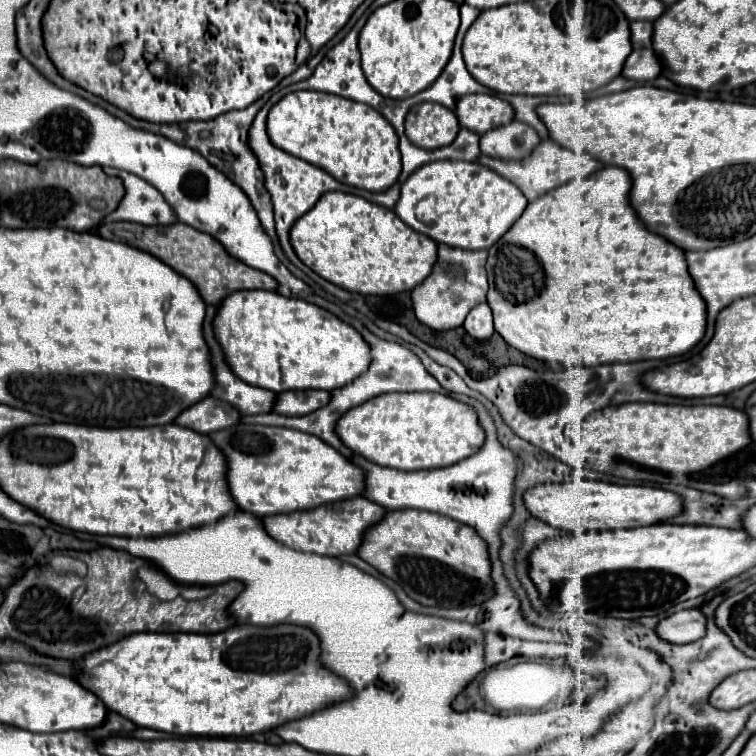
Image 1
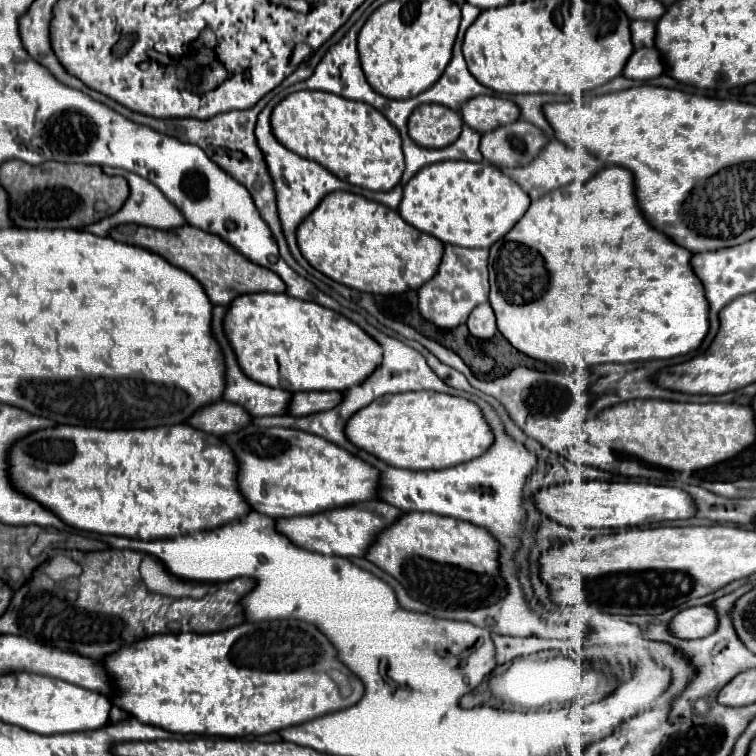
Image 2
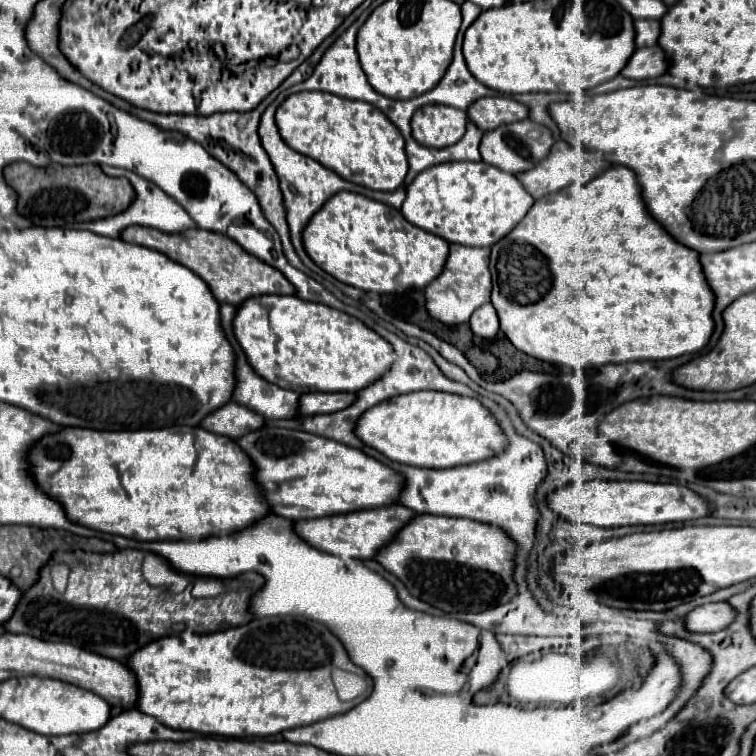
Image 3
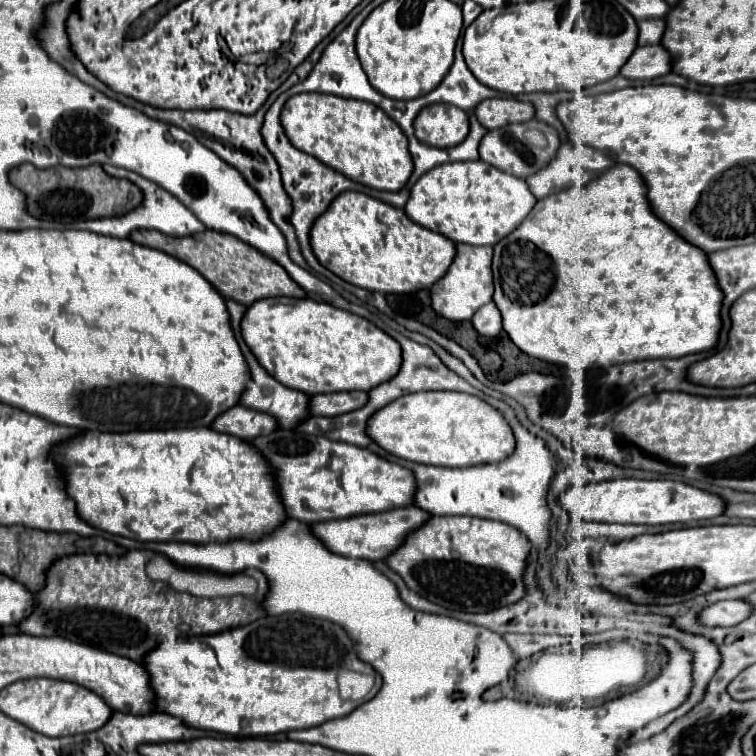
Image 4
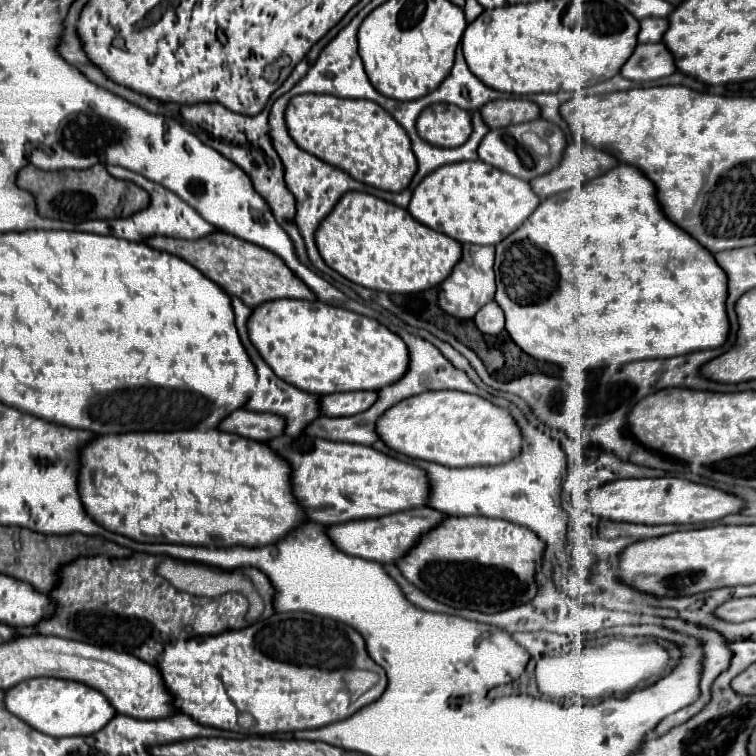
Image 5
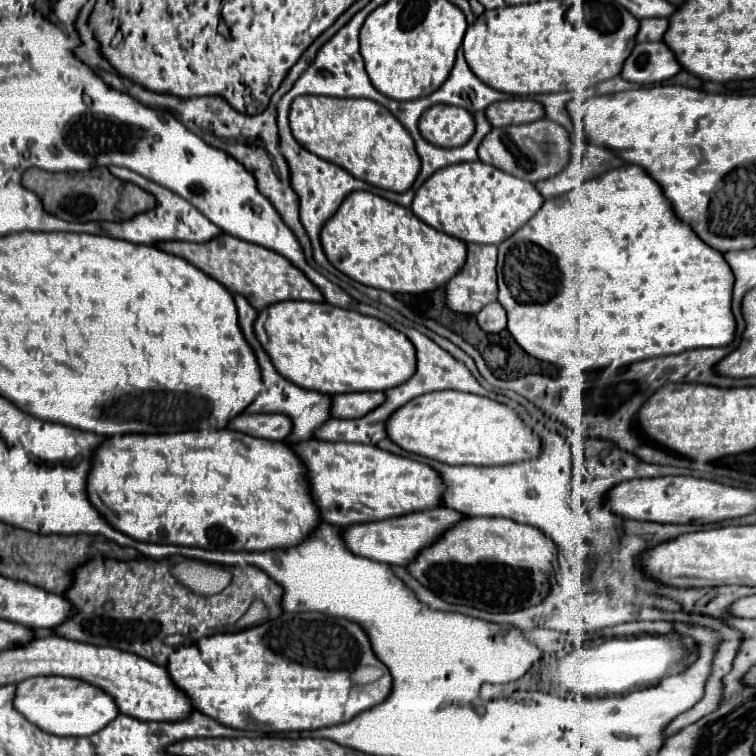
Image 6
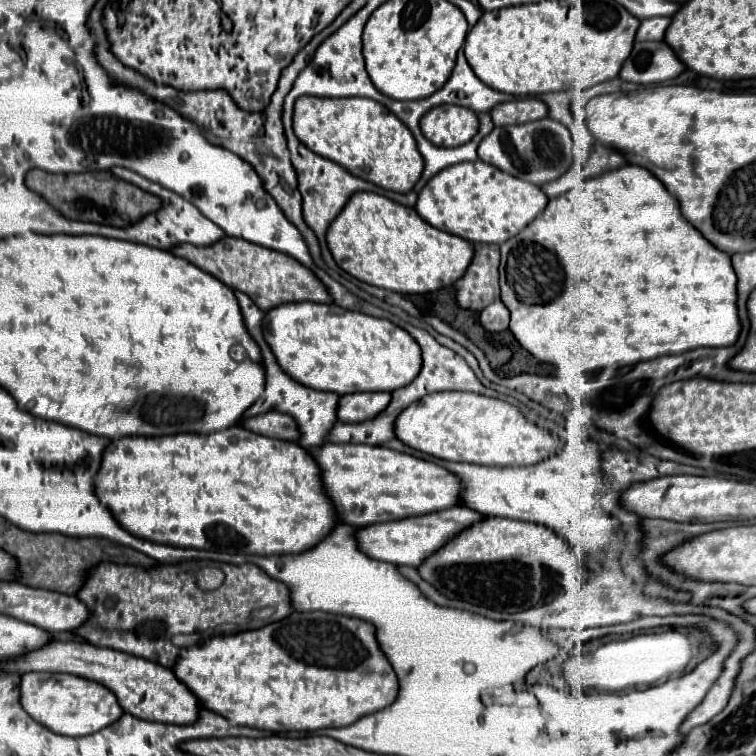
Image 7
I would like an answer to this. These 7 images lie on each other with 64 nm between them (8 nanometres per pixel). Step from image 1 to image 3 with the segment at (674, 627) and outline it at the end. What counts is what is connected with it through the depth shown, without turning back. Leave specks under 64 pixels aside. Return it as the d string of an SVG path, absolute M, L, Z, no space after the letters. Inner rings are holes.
M716 602L716 604L704 604L694 608L684 616L684 628L688 632L696 634L710 634L726 628L734 620L734 612L730 604Z

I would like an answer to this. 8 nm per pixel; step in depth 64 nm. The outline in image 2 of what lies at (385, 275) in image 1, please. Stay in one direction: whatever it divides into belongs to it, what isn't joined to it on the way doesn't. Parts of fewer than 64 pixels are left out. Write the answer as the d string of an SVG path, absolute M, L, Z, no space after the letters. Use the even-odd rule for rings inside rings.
M330 192L296 230L302 256L338 284L368 294L402 294L428 282L440 264L444 244L410 224L384 204L352 192Z

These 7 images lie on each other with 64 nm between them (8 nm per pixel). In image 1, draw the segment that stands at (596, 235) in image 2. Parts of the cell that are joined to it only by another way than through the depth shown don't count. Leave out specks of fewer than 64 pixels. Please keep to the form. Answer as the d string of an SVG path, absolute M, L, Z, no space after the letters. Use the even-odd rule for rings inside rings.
M604 166L584 180L572 180L568 184L562 184L560 188L554 188L552 192L546 192L544 196L530 202L524 214L520 216L520 220L516 220L516 224L488 250L488 260L492 270L492 278L488 278L490 284L488 304L494 314L494 328L506 340L506 344L542 362L560 362L564 366L580 366L582 362L584 366L598 366L612 362L632 362L638 358L652 360L652 358L680 356L692 350L700 342L706 326L706 308L700 296L696 294L696 288L688 274L684 252L676 248L672 242L654 236L652 232L648 232L648 228L644 228L632 206L628 206L630 186L632 180L628 172L624 172L624 168L618 166Z

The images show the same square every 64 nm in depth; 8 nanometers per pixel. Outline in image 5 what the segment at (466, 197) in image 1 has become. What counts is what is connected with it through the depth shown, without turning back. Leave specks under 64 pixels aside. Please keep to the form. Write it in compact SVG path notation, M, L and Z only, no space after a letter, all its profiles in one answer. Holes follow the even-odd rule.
M476 160L440 166L430 172L414 188L408 212L416 222L438 230L460 244L468 242L496 246L508 234L512 234L536 210L538 204L540 198L532 192L528 182Z

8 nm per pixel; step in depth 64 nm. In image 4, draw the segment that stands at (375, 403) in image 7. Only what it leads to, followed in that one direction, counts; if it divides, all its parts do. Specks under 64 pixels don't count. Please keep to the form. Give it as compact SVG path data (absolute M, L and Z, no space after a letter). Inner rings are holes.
M366 392L320 394L320 396L310 396L308 410L312 416L338 416L364 406L366 400L368 400Z

